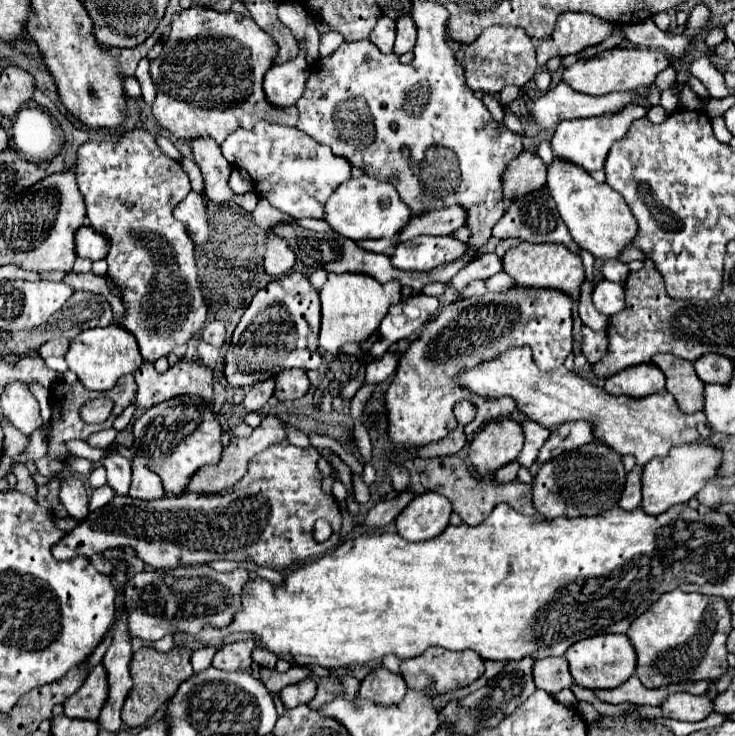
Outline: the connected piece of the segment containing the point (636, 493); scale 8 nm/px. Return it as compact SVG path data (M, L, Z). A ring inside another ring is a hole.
M636 466L628 476L626 476L626 488L618 500L618 506L626 512L630 510L636 510L640 506L640 500L642 500L642 494L640 494L640 488L642 488L642 482L640 482L640 472L642 468Z

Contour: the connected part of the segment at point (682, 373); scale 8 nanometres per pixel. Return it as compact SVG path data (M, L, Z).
M658 354L652 356L652 362L662 368L666 376L666 388L676 398L678 408L686 414L692 414L702 408L702 388L704 382L696 376L694 366L674 354Z

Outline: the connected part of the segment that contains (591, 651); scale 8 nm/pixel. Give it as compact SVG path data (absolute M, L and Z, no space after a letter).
M602 634L602 636L590 636L586 640L578 640L566 650L564 656L568 660L574 682L590 690L616 688L622 682L626 682L636 670L636 652L626 634Z

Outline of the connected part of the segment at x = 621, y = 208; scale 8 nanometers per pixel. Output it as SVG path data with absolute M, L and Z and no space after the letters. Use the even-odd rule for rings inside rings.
M554 158L548 164L548 192L552 194L556 208L570 230L570 236L578 246L592 252L596 258L604 260L602 276L624 284L628 276L628 266L622 264L616 256L630 244L636 234L636 220L624 202L624 198L612 190L608 184L598 184L582 166L572 164L564 158ZM616 260L616 262L612 262Z

